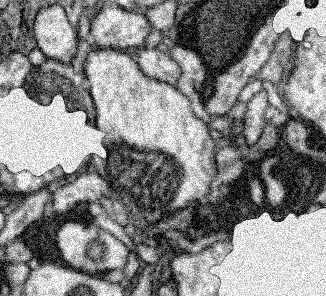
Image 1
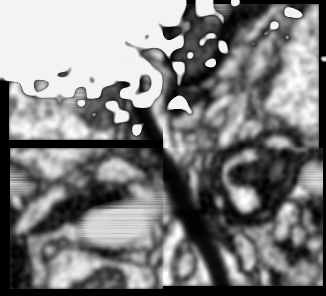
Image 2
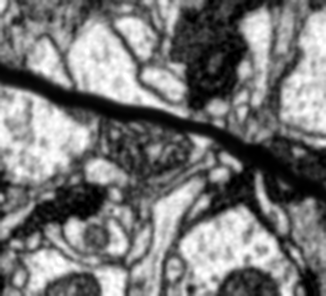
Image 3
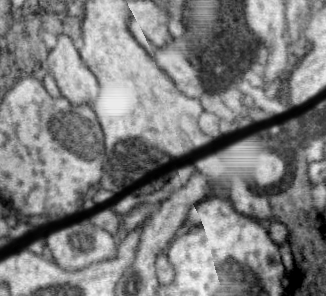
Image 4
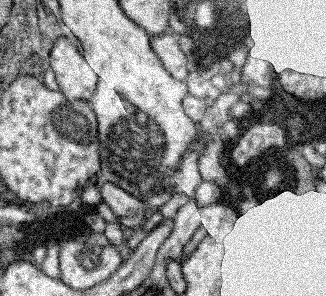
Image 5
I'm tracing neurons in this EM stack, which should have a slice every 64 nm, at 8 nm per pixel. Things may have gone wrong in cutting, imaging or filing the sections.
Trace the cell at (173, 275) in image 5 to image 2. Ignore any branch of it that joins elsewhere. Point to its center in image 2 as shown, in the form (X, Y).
(186, 264)

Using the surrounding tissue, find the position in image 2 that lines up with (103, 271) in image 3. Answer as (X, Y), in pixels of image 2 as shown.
(126, 265)

